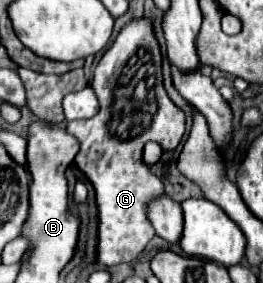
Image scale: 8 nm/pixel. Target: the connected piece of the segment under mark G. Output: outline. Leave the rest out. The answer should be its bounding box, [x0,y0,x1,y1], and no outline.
[66,16,184,266]

